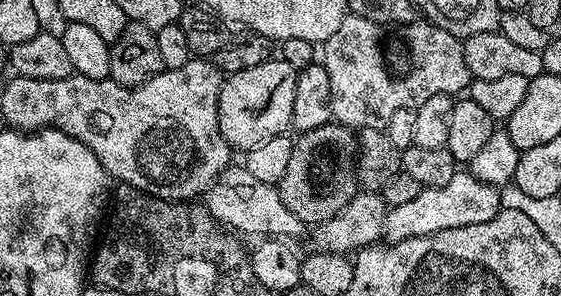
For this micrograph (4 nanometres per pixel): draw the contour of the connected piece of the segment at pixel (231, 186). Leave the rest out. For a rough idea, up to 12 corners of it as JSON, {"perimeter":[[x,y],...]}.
{"perimeter":[[244,166],[218,174],[203,203],[218,224],[256,238],[307,225]]}

